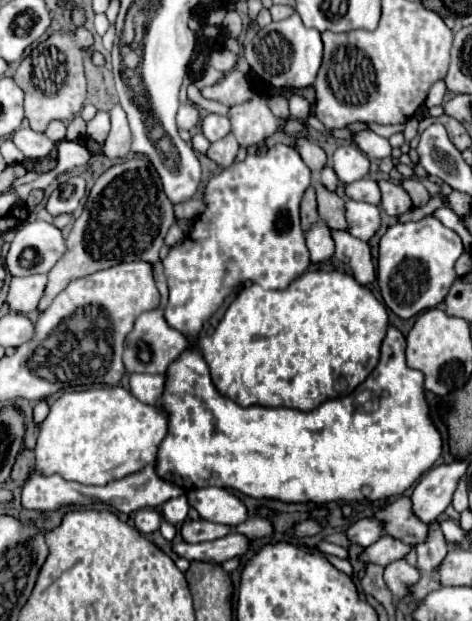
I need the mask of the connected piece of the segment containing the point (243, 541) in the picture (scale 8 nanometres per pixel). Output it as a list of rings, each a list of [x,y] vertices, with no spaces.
[[[230,531],[228,535],[202,543],[190,544],[184,541],[172,545],[173,551],[180,557],[186,557],[188,561],[212,561],[212,563],[224,563],[232,557],[244,555],[252,545],[252,539],[246,535],[240,535],[236,531]]]

